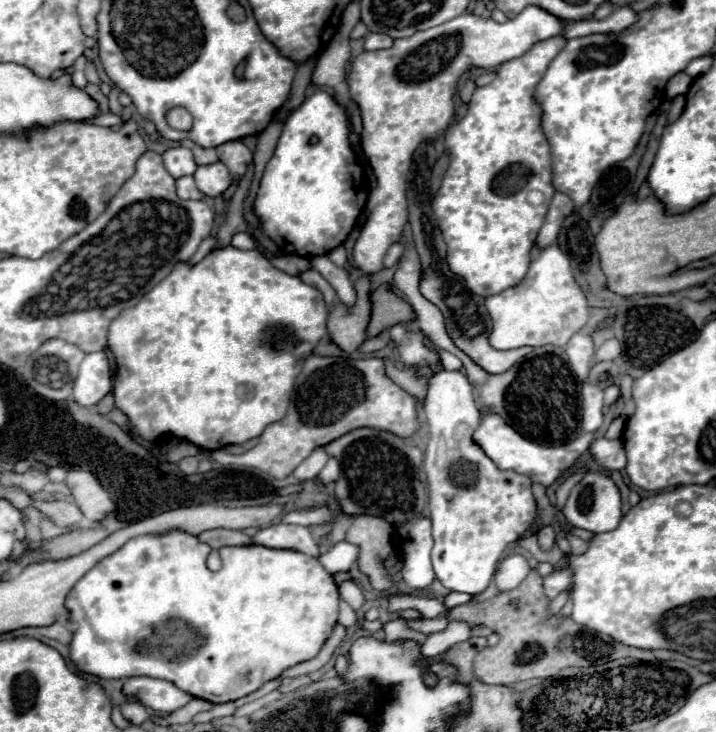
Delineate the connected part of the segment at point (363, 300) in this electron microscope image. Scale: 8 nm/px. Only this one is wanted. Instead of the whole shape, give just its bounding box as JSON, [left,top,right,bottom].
[328,276,372,352]

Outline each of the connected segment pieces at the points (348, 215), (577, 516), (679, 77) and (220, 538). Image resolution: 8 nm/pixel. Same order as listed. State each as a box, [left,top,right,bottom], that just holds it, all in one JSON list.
[[254,90,368,258],[566,470,622,534],[666,72,692,100],[198,528,252,550]]

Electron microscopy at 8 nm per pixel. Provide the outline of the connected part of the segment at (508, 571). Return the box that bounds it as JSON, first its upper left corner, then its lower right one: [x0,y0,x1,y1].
[494,556,530,592]

